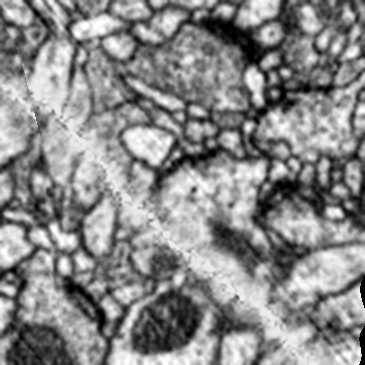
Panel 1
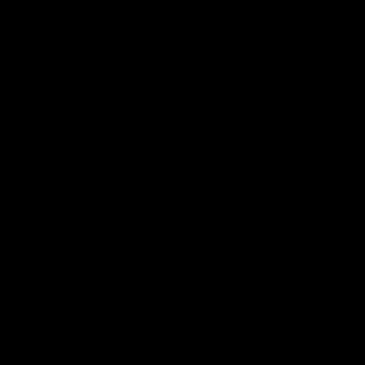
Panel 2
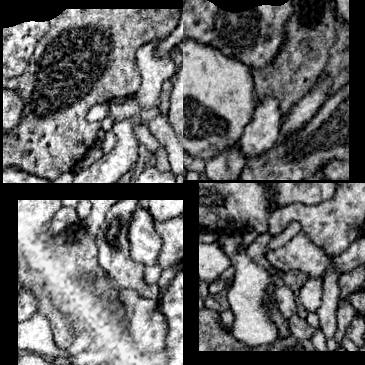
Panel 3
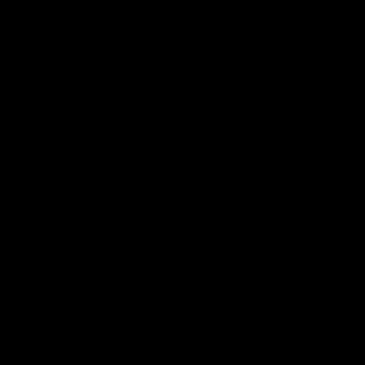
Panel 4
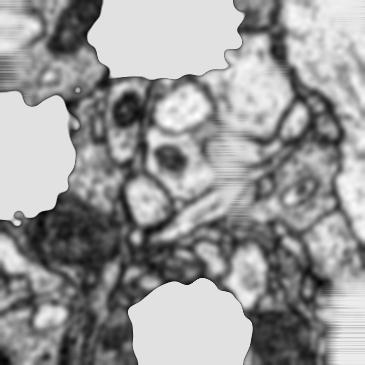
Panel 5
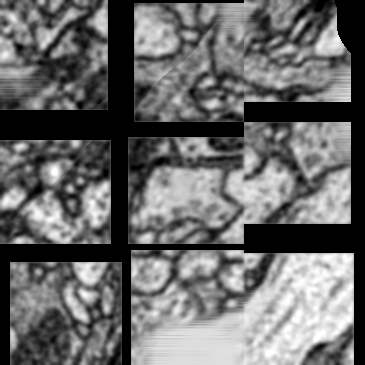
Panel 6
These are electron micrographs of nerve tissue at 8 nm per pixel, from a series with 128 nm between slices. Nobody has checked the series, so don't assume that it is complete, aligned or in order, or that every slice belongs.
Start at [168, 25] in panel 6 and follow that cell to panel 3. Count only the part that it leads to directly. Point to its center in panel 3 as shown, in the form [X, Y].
[26, 207]

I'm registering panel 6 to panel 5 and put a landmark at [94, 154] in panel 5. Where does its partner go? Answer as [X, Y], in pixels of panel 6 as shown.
[165, 99]

